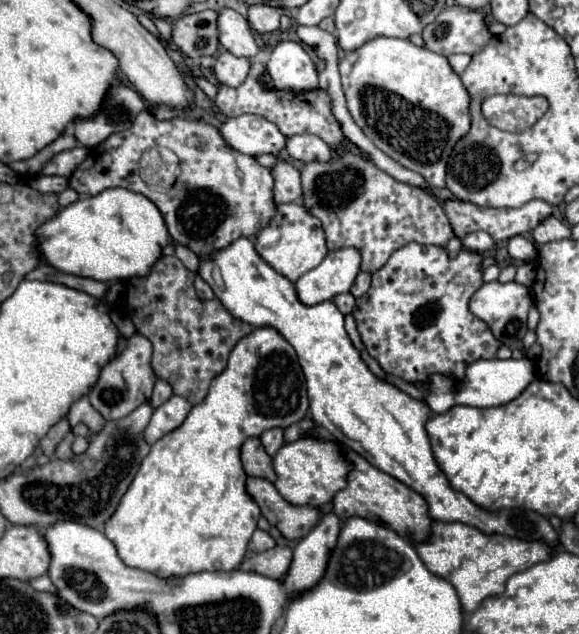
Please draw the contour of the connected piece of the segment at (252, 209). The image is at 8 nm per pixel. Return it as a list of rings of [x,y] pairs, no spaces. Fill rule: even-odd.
[[[144,109],[136,117],[136,121],[130,129],[126,129],[124,133],[114,133],[112,137],[108,137],[108,141],[102,141],[100,145],[96,145],[96,149],[90,149],[88,157],[72,173],[70,187],[74,191],[78,191],[78,195],[98,195],[108,187],[124,187],[128,191],[146,195],[150,201],[154,201],[154,205],[164,215],[170,237],[176,243],[192,249],[200,259],[208,259],[212,251],[228,247],[238,237],[254,237],[276,215],[276,203],[272,199],[272,175],[270,175],[268,167],[258,165],[254,161],[254,157],[250,157],[250,155],[236,153],[236,149],[226,145],[226,141],[220,137],[218,129],[208,123],[200,123],[196,119],[186,119],[186,117],[158,121],[148,109]],[[156,145],[174,151],[176,157],[180,159],[180,177],[168,193],[156,193],[156,191],[148,189],[148,185],[140,179],[138,161],[146,149],[156,147]]]

